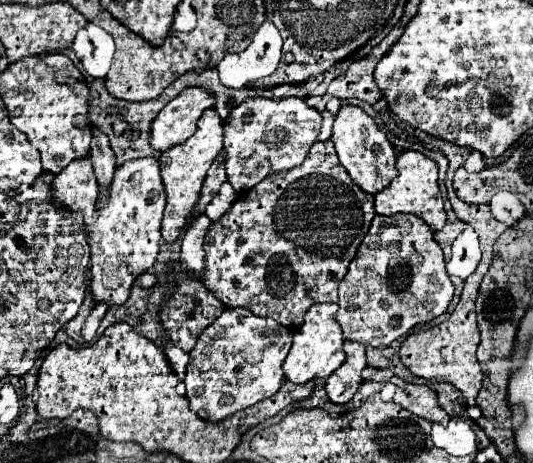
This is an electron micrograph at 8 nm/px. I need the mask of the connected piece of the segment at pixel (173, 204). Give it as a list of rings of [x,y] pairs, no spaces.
[[[210,109],[210,111],[206,111],[206,115],[202,115],[202,119],[198,121],[196,133],[184,145],[174,145],[174,147],[162,151],[158,157],[164,191],[168,195],[168,205],[166,205],[164,219],[162,219],[162,239],[168,245],[172,245],[176,239],[180,239],[188,227],[186,221],[194,211],[194,203],[198,203],[198,199],[200,199],[200,189],[206,179],[206,173],[224,147],[222,127],[224,127],[222,119],[218,117],[218,113],[214,109]]]

